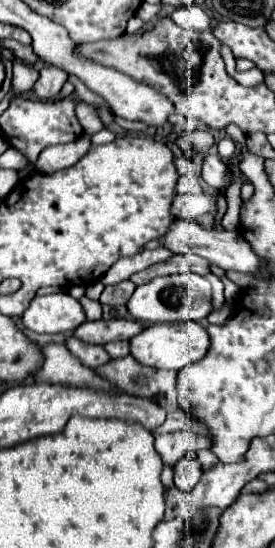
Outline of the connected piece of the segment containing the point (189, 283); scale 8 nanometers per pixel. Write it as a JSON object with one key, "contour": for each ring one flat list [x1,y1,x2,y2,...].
{"contour":[[173,274,155,278,143,286,137,286,127,302,127,310,135,320,159,324,159,322,199,322,211,312,211,286,209,280,197,274]]}

